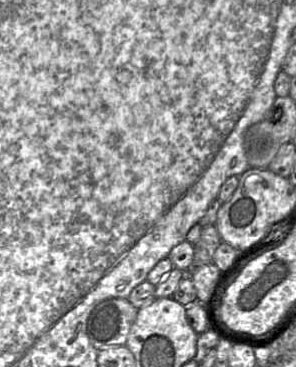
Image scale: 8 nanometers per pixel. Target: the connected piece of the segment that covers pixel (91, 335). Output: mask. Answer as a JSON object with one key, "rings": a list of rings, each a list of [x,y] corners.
{"rings":[[[110,298],[100,302],[87,321],[87,336],[96,350],[126,346],[138,309],[127,299]]]}

